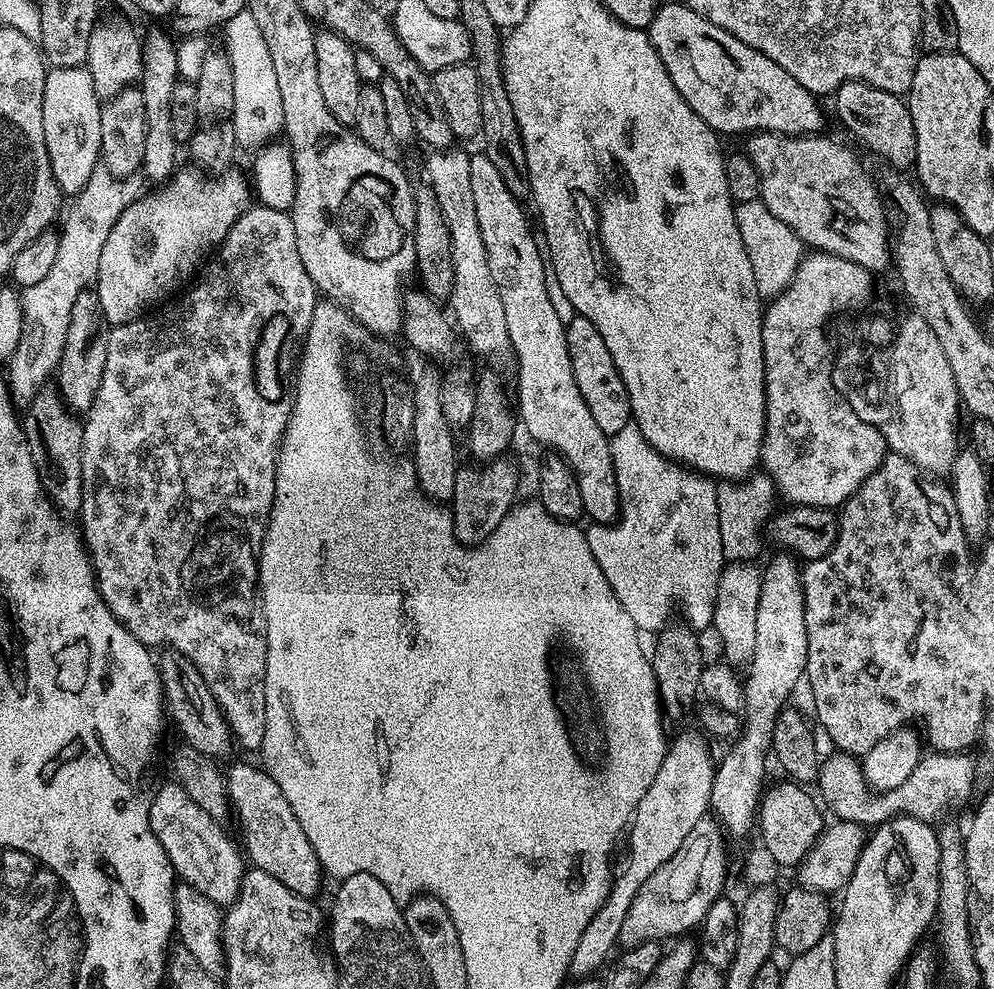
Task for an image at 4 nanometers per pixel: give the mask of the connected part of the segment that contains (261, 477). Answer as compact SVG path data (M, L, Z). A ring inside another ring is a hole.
M250 206L240 215L238 222L230 226L223 244L215 253L215 260L216 265L209 270L208 277L201 284L193 283L179 297L181 300L177 304L169 303L164 306L169 308L156 310L161 312L153 311L141 319L117 324L109 331L102 386L98 386L98 394L87 410L88 421L85 419L82 424L82 498L78 520L81 520L82 539L88 549L88 559L92 562L92 573L96 575L96 589L114 618L142 643L149 646L160 644L182 653L195 666L198 674L202 674L210 694L214 694L220 704L235 743L239 747L241 744L244 748L258 750L264 737L264 683L268 657L264 605L258 595L260 548L264 544L264 531L268 529L268 519L274 506L280 441L284 439L288 420L292 417L294 369L314 318L318 293L310 274L306 274L306 266L302 266L302 258L298 258L291 215L282 210Z

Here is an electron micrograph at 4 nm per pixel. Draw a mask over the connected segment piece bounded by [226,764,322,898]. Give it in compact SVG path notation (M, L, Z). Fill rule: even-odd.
M232 764L226 768L228 803L234 809L234 820L240 823L240 836L244 839L242 852L251 867L266 870L270 878L278 878L282 886L294 890L294 894L309 898L319 897L322 869L310 838L298 826L290 802L282 794L278 782L270 778L263 767L252 764Z

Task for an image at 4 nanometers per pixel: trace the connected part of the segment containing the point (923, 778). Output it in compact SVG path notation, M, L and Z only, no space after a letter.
M837 751L835 755L823 757L818 777L818 796L826 808L828 803L827 811L832 811L836 820L849 820L855 824L879 826L895 816L909 816L932 824L947 812L962 807L971 798L972 787L976 784L976 766L971 755L924 754L902 786L883 794L874 794L864 777L861 761L847 752Z

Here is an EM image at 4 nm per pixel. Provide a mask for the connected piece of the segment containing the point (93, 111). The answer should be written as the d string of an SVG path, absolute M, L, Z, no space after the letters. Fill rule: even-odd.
M49 78L44 87L42 102L42 131L46 133L46 154L50 154L50 170L58 182L61 193L71 198L90 182L90 174L101 163L100 104L89 89L78 94L76 105L72 104L72 84L68 80Z

